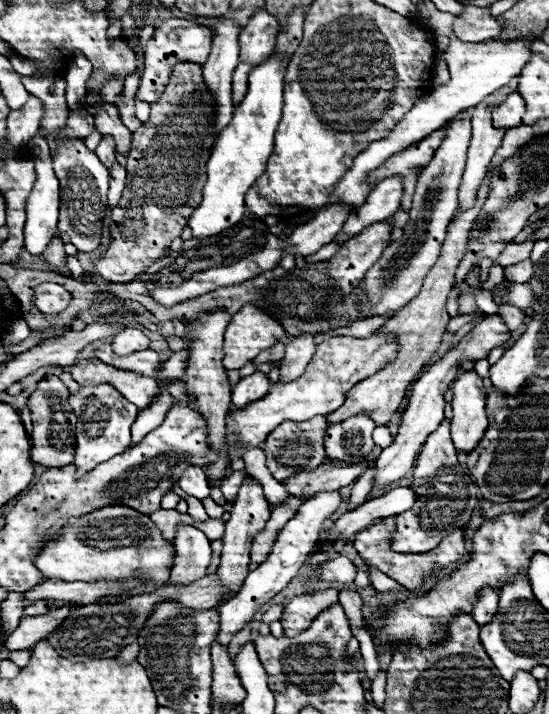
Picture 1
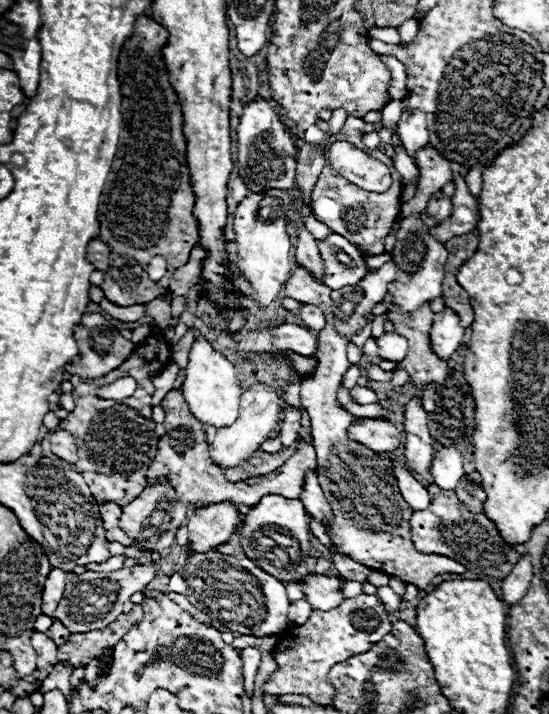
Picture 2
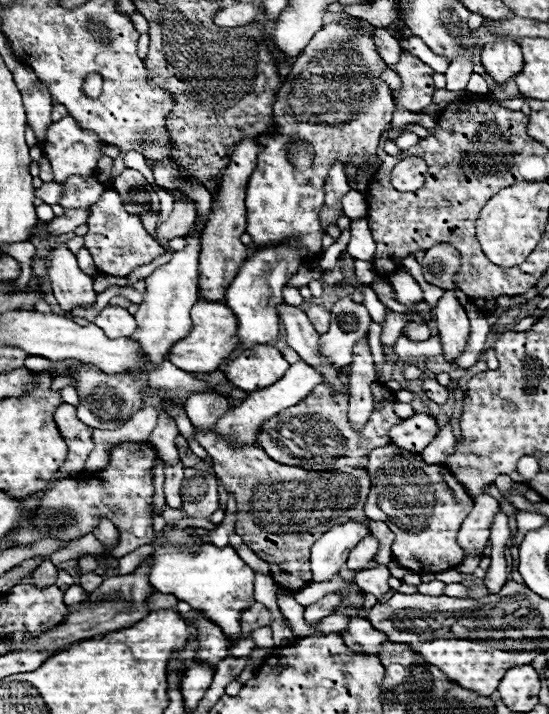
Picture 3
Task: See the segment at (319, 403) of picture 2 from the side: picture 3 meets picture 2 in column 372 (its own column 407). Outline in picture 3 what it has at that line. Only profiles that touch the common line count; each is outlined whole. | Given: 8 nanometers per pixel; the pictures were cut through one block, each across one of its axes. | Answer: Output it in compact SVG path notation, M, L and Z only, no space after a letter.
M382 446L382 448L372 450L372 454L368 456L366 470L370 474L372 488L370 488L370 496L366 500L364 510L370 520L386 522L388 528L396 534L396 540L392 544L392 558L400 566L404 566L416 574L418 572L436 574L436 572L442 572L442 570L448 570L448 568L460 564L464 550L458 546L456 536L458 536L460 524L472 510L472 498L456 482L456 478L452 476L452 472L448 468L438 466L438 464L426 464L426 462L422 462L422 458L416 452L400 450L398 446Z

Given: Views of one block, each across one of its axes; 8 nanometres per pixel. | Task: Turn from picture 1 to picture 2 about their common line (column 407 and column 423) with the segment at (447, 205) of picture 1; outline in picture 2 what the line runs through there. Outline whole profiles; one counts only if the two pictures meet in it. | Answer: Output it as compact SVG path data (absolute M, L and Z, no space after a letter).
M420 214L412 218L400 220L400 230L396 234L396 244L392 250L392 258L398 270L394 282L388 284L388 294L392 294L392 304L402 312L412 312L426 302L442 296L442 278L444 278L444 262L448 258L446 248L436 242L428 234L428 226L422 224Z

